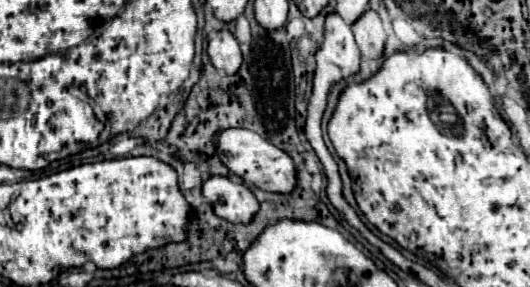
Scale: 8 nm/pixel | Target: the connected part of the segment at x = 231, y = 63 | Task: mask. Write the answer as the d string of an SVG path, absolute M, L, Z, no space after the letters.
M218 30L210 40L208 40L208 56L212 64L218 70L224 70L226 74L236 74L240 64L242 64L242 52L232 36L230 30Z

